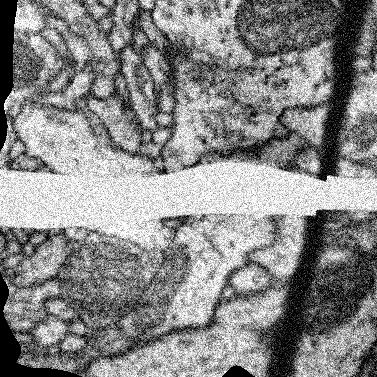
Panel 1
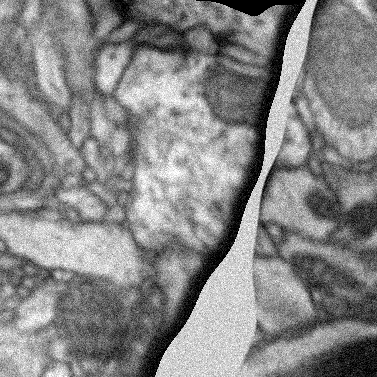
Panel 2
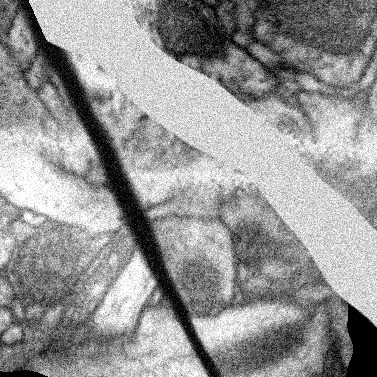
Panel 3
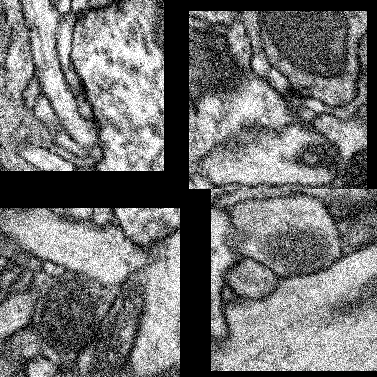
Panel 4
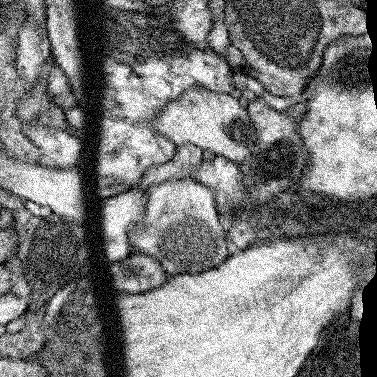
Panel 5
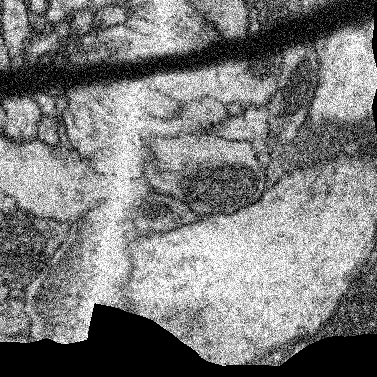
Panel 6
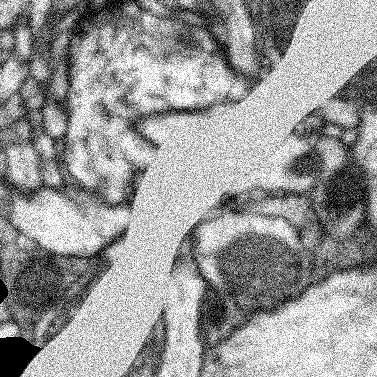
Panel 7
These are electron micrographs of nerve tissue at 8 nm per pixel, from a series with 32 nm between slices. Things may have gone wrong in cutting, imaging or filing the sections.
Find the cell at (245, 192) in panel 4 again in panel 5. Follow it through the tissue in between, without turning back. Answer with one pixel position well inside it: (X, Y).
(186, 160)

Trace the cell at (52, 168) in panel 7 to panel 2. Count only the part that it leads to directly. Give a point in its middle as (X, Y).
(116, 213)

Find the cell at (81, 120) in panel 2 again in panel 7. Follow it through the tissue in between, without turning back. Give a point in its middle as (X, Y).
(1, 118)

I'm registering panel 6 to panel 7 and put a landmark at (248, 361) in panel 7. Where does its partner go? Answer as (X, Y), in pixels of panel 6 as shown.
(201, 261)

